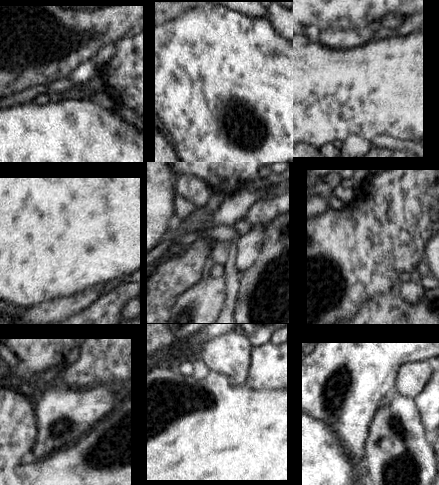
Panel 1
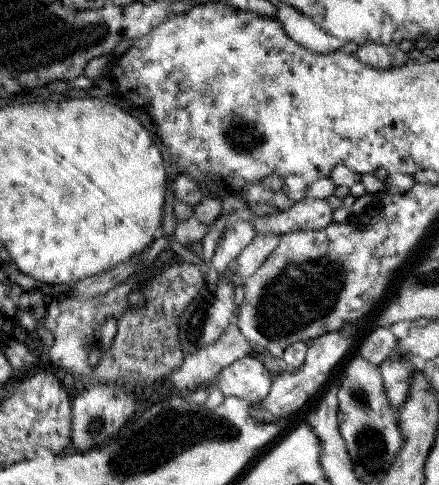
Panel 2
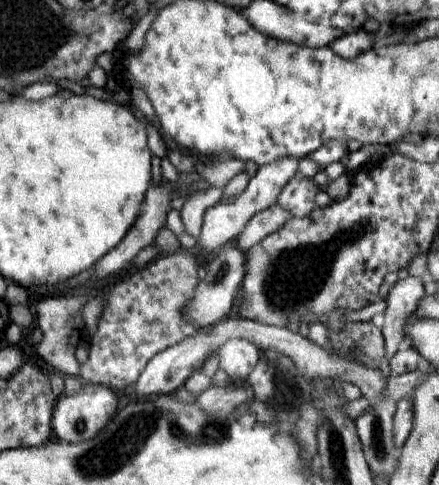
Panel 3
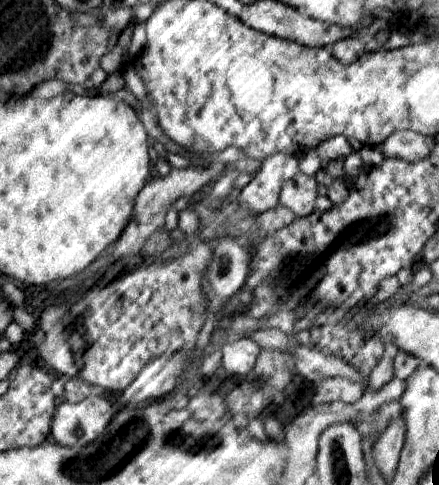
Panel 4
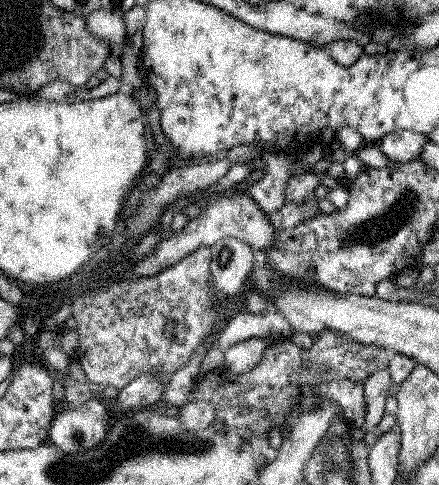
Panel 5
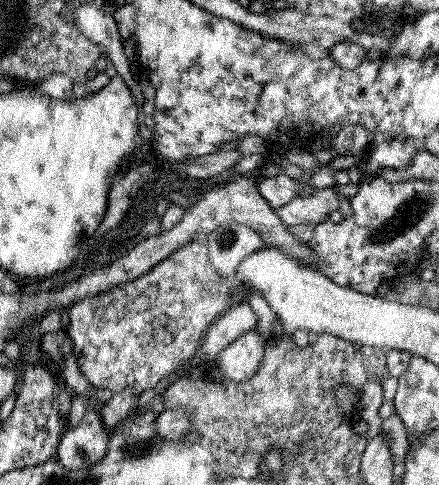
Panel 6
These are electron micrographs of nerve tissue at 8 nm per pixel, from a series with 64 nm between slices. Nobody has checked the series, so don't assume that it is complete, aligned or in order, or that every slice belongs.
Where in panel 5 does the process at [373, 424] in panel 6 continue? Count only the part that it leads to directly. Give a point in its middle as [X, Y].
[377, 388]

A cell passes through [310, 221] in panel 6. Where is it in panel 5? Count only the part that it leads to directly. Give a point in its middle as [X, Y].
[289, 216]

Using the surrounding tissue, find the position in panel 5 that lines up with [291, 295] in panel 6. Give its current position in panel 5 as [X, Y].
[292, 305]

